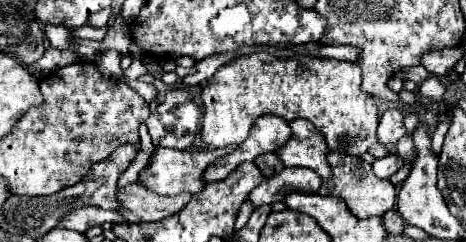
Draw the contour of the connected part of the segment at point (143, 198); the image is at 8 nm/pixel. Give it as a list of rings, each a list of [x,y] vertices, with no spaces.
[[[137,182],[127,184],[125,188],[117,190],[119,208],[133,212],[139,220],[145,220],[145,222],[155,222],[155,220],[173,216],[189,200],[191,200],[191,194],[187,194],[187,192],[181,192],[177,196],[161,196],[161,194],[155,194],[147,188],[143,188]]]

